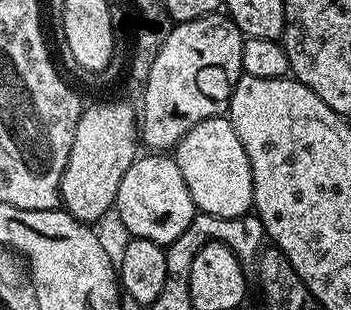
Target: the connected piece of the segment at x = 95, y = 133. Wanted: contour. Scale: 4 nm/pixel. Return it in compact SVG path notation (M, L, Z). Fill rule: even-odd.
M102 101L99 105L87 104L76 123L72 151L64 167L58 188L61 208L78 221L95 223L106 212L115 208L124 171L132 167L140 153L140 121L136 109L126 101Z

